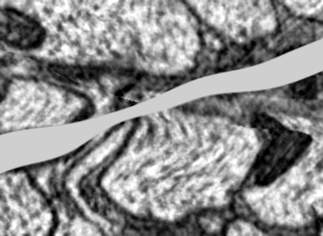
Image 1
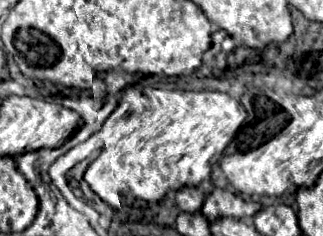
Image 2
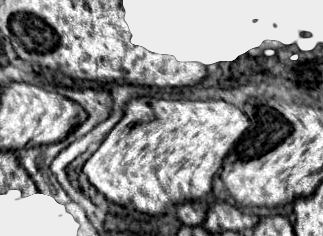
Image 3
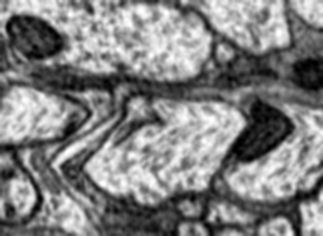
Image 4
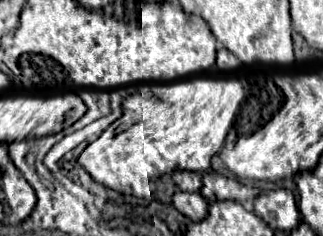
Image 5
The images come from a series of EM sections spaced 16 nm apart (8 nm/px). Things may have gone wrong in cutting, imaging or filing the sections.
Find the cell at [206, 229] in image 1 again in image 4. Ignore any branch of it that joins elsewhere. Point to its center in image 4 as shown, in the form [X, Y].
[190, 208]

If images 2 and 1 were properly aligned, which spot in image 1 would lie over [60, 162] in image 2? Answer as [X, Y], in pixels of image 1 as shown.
[75, 171]

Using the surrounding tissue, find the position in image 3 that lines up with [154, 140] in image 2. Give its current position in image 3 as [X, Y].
[156, 147]

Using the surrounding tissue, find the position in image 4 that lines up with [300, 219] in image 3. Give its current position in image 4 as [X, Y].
[304, 218]

